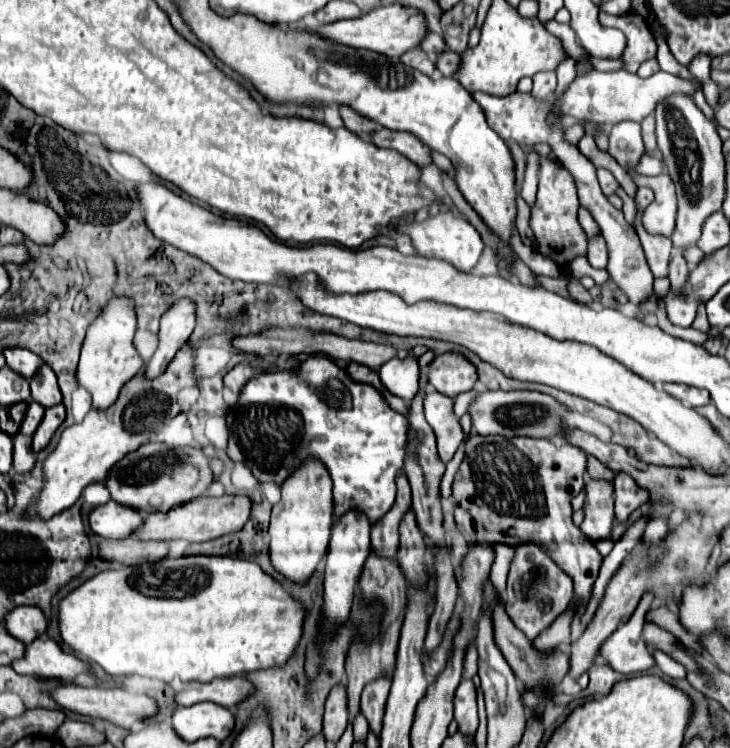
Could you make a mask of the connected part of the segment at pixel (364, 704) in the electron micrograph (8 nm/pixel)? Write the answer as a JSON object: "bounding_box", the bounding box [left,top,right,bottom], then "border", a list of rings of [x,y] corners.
{"bounding_box":[360,676,392,732],"border":[[[388,676],[376,678],[370,684],[366,684],[364,692],[362,692],[362,700],[360,700],[360,708],[364,712],[364,716],[368,718],[368,724],[372,730],[380,732],[382,728],[382,716],[384,716],[384,704],[390,692],[390,684],[392,680]]]}

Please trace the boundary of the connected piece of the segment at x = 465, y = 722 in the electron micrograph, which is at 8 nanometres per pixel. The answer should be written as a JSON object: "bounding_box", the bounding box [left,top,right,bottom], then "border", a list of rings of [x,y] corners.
{"bounding_box":[454,680,478,732],"border":[[[462,680],[454,696],[454,718],[460,732],[474,732],[478,728],[478,708],[476,708],[476,688],[472,680]]]}

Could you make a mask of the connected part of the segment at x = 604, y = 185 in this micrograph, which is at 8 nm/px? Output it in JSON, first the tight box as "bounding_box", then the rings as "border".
{"bounding_box":[596,168,620,197],"border":[[[597,168],[596,174],[603,194],[606,197],[615,194],[620,184],[617,182],[616,178],[612,176],[612,172],[606,170],[606,168]]]}

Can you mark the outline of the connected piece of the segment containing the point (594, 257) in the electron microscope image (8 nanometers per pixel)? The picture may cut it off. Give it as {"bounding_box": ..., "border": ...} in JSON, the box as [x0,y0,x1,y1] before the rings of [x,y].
{"bounding_box":[588,236,608,268],"border":[[[598,236],[598,238],[592,238],[590,244],[588,244],[588,262],[592,268],[606,268],[606,260],[608,260],[608,254],[606,254],[606,244],[604,244],[604,238]]]}

